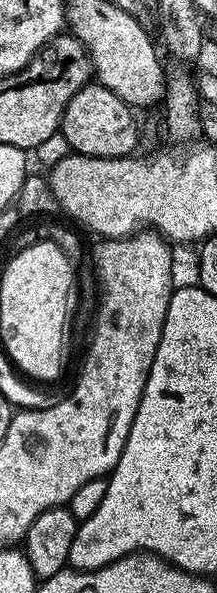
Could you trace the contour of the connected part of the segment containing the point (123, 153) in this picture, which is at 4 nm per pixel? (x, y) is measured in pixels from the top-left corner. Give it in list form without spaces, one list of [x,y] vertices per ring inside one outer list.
[[[92,81],[77,93],[65,109],[59,122],[59,131],[65,137],[68,148],[74,154],[101,157],[102,159],[126,159],[139,141],[139,127],[135,124],[136,112],[117,97],[109,93],[98,81]]]

